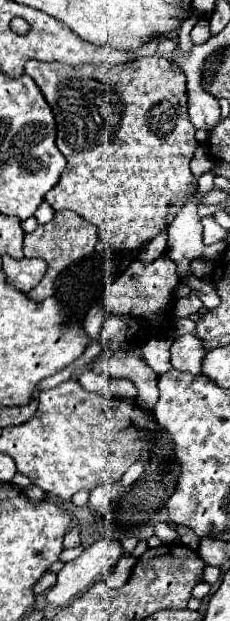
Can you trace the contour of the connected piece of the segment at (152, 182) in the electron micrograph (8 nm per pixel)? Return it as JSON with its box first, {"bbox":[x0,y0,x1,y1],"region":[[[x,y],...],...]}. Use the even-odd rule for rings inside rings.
{"bbox":[24,55,198,251],"region":[[[152,55],[110,69],[92,63],[66,65],[30,59],[24,65],[24,73],[44,91],[58,125],[56,145],[68,161],[68,169],[64,169],[58,185],[50,189],[44,199],[56,211],[72,209],[88,223],[96,225],[100,239],[114,251],[138,249],[162,233],[166,229],[168,207],[178,201],[186,203],[194,193],[194,189],[190,189],[190,159],[198,143],[194,139],[196,129],[188,119],[186,77],[182,69],[166,61],[166,57]]]}

